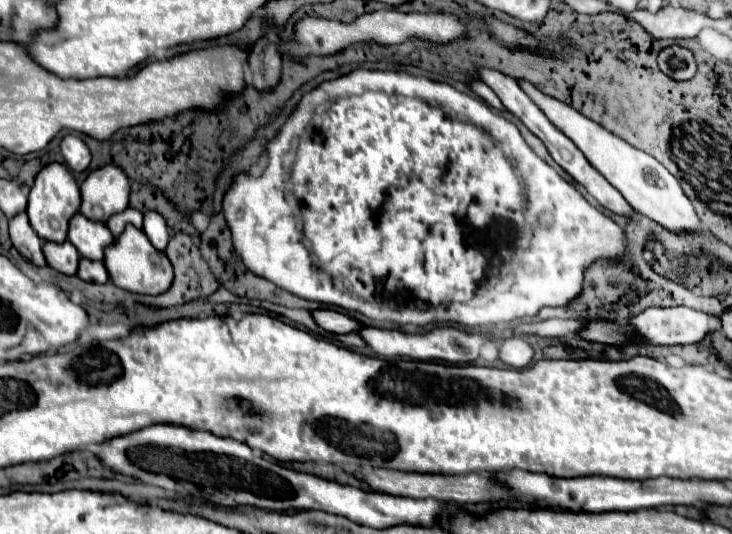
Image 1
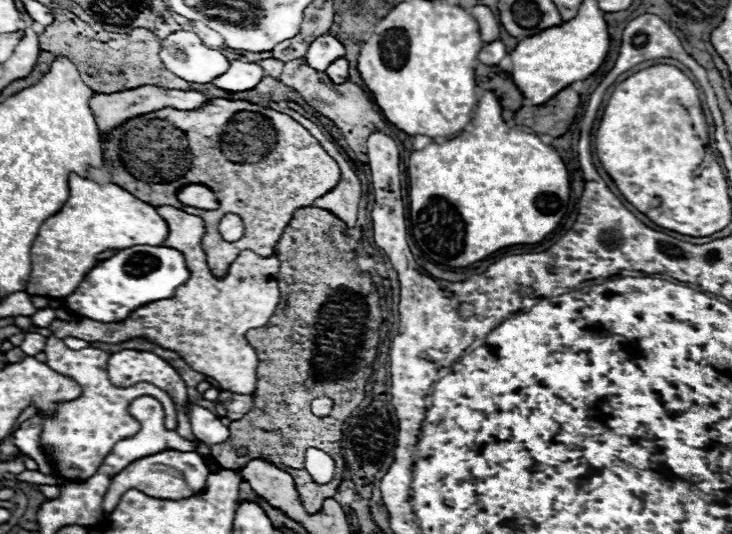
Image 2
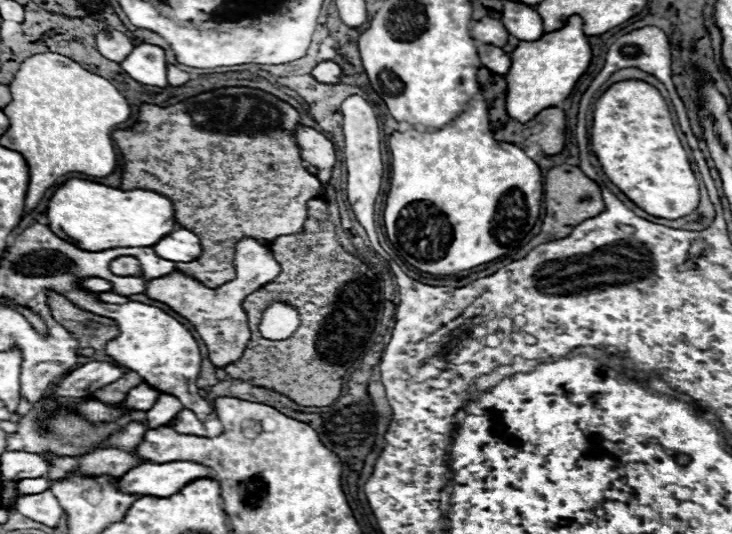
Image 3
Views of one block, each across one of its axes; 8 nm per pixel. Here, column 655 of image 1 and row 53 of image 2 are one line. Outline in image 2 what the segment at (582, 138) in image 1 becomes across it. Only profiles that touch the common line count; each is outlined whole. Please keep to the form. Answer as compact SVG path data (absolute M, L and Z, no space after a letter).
M188 30L174 32L162 40L160 60L166 70L194 84L208 84L230 66L230 60L218 50L204 46L204 42Z

